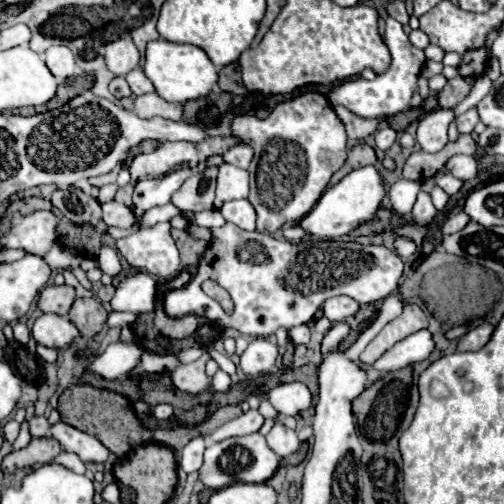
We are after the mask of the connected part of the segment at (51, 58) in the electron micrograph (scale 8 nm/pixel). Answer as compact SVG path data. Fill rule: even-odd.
M60 45L60 47L50 47L46 53L44 53L44 61L46 61L46 67L52 71L52 75L58 79L58 81L64 81L68 77L74 75L76 71L76 63L74 63L74 55L68 47Z

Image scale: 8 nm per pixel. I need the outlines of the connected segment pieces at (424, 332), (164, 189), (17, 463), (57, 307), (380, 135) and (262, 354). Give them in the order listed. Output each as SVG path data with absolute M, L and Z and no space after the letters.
M420 329L412 335L408 335L406 339L398 341L390 351L386 351L374 365L362 365L362 369L370 369L370 367L376 367L378 371L396 371L396 369L402 369L402 367L408 367L408 365L414 365L418 361L424 361L430 357L430 353L434 351L434 339L432 339L432 333L428 329Z
M212 155L206 161L198 163L196 167L182 167L182 169L176 169L176 171L164 175L164 177L158 177L158 179L142 179L142 181L138 181L138 185L134 189L134 215L140 217L150 207L170 203L172 193L178 191L180 185L190 175L196 175L196 173L208 169L208 167L218 167L222 163L224 163L222 155Z
M40 437L40 439L32 439L28 443L28 447L20 449L20 451L12 451L4 457L2 461L2 471L6 473L14 473L18 469L30 467L30 465L42 465L42 463L50 463L58 453L60 453L60 443L52 437Z
M48 285L38 295L38 309L44 313L56 313L56 315L68 315L72 303L74 303L74 289L66 285Z
M386 127L386 129L378 129L378 131L374 133L376 145L378 145L382 151L390 149L390 145L396 141L396 137L398 137L398 133L396 133L392 127Z
M254 339L240 355L238 367L252 379L268 375L278 357L278 347L268 339Z

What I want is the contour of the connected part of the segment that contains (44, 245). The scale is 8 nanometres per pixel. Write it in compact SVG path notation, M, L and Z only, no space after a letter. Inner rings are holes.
M34 211L14 225L6 235L8 249L26 249L32 255L44 257L56 243L58 217L52 211Z

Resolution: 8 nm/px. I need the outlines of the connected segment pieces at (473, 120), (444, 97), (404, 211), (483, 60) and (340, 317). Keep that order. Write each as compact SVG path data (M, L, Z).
M474 107L468 109L466 113L462 113L462 115L456 117L456 127L458 127L460 133L472 133L476 123L478 123L478 113L476 113Z
M462 77L448 79L444 89L436 95L438 97L438 105L444 107L444 109L454 109L468 93L470 93L470 85Z
M408 179L396 181L388 191L392 211L402 215L402 217L408 217L412 207L414 207L414 201L416 201L418 193L420 193L420 183L418 181L408 181Z
M484 47L480 49L474 49L474 51L468 51L464 57L462 57L462 63L458 67L460 75L468 75L468 77L478 77L482 73L486 73L486 67L488 67L488 53Z
M340 295L340 297L326 299L322 311L324 311L324 315L326 315L332 323L338 323L338 321L344 321L346 317L356 315L358 307L360 307L360 305L358 305L352 297L344 297L344 295Z

